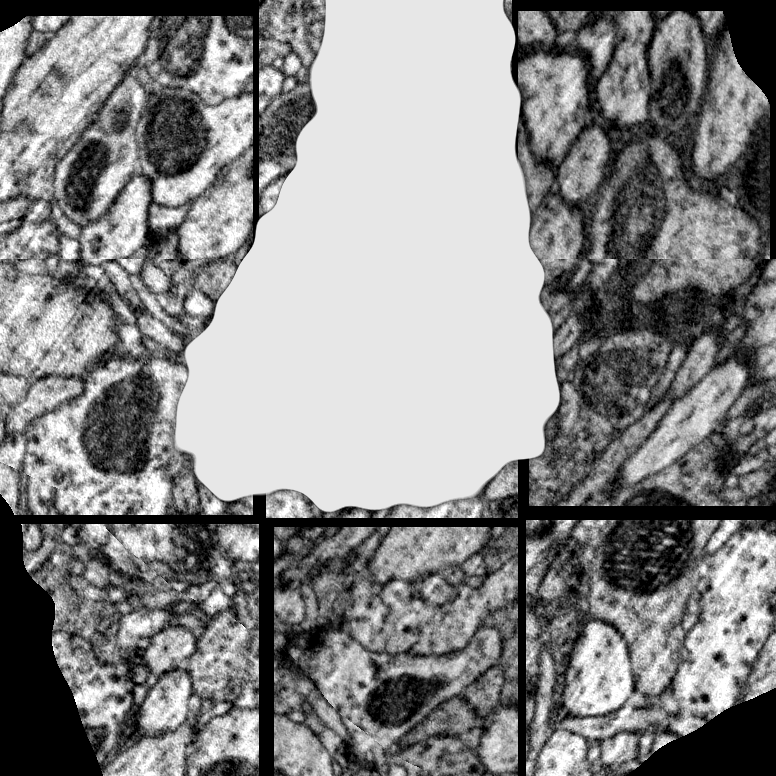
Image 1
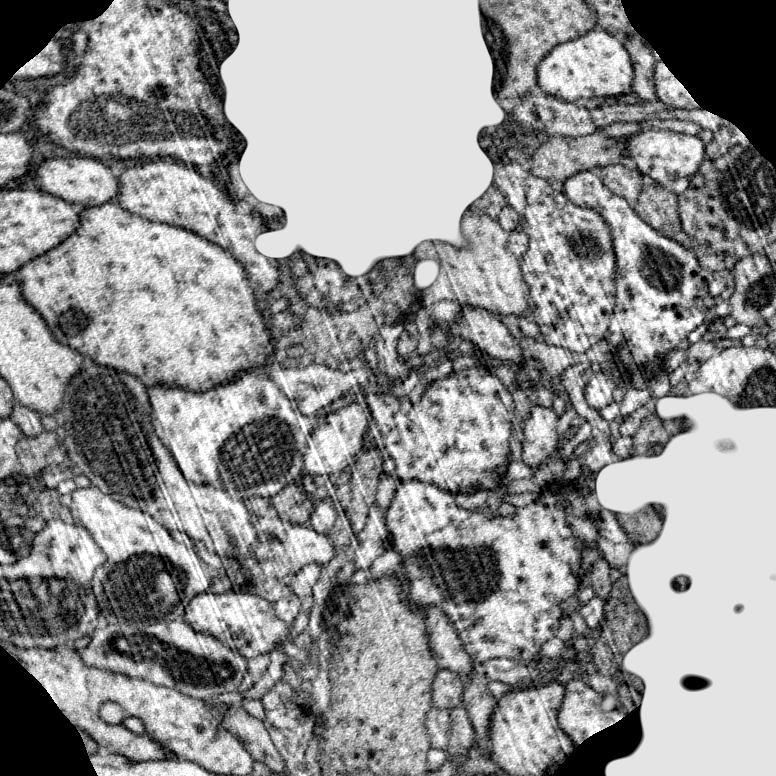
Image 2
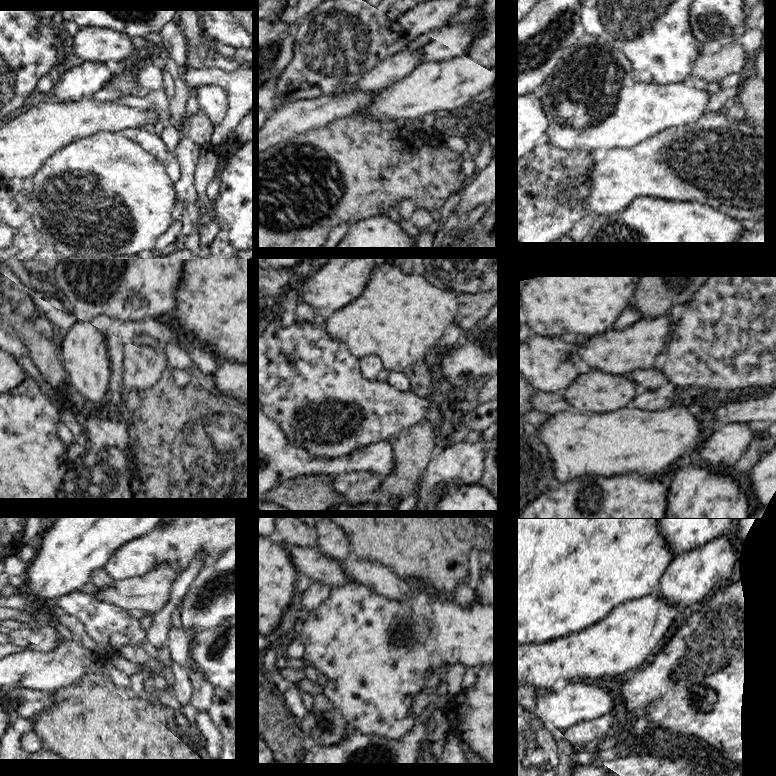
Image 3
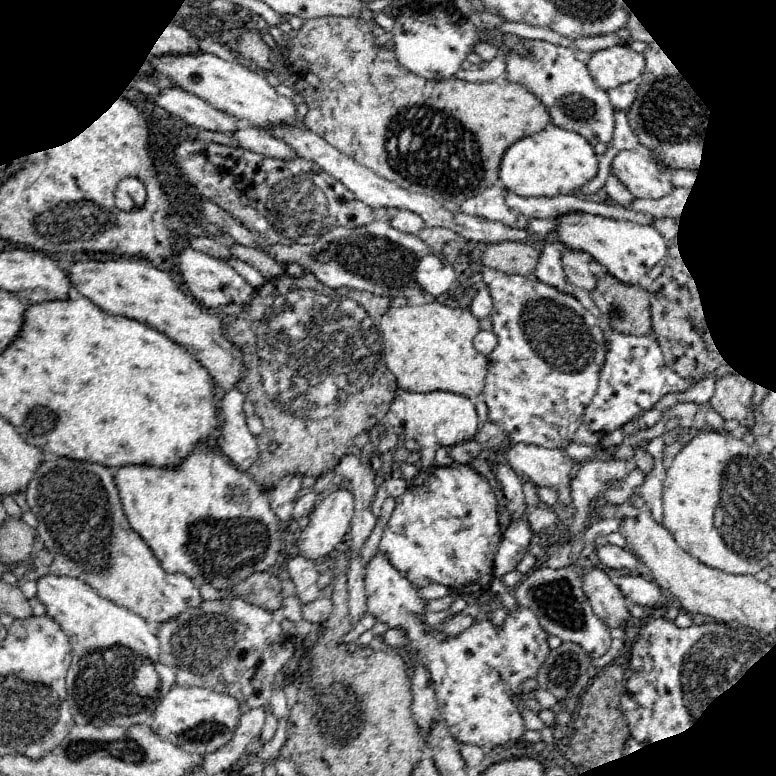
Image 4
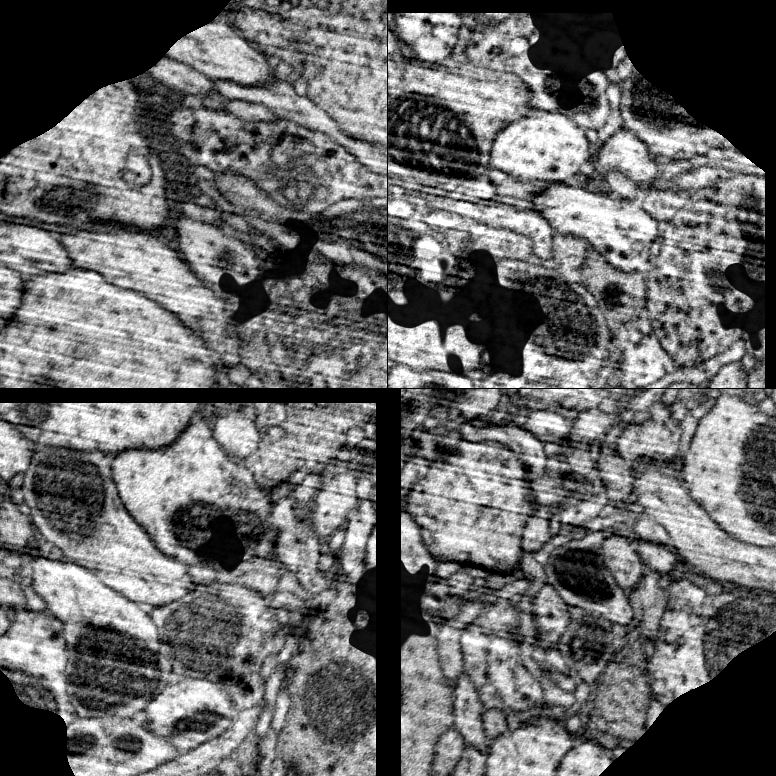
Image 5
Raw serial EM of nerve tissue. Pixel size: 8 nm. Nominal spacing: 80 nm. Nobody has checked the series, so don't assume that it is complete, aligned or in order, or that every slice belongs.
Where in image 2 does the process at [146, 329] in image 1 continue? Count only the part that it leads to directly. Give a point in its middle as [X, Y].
[373, 538]

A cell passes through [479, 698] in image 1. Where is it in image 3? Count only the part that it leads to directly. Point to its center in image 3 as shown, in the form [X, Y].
[357, 487]

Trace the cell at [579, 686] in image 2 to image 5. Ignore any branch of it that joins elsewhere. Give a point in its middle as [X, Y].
[586, 775]

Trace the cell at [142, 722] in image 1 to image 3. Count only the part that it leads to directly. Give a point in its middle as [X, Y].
[78, 83]

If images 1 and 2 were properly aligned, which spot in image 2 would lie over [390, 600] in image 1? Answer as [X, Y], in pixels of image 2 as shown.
[563, 296]

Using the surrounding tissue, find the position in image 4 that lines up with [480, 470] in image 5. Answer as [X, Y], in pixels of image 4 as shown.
[456, 496]

